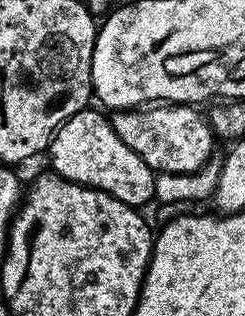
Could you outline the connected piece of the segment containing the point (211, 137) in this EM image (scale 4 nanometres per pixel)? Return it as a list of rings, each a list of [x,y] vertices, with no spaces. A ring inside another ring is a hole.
[[[159,103],[129,110],[118,110],[110,116],[110,124],[120,134],[124,146],[136,150],[140,158],[159,172],[195,172],[210,163],[215,155],[216,137],[209,119],[189,104]]]

